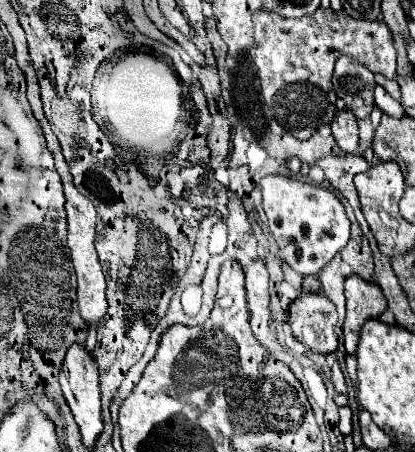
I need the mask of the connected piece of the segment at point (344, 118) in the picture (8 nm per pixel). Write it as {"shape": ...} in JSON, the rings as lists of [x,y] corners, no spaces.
{"shape":[[[350,110],[336,112],[330,128],[332,128],[332,134],[334,134],[338,146],[344,152],[348,152],[348,154],[358,152],[358,148],[360,148],[360,144],[358,144],[358,140],[360,140],[358,138],[358,124],[356,124],[356,118]]]}

